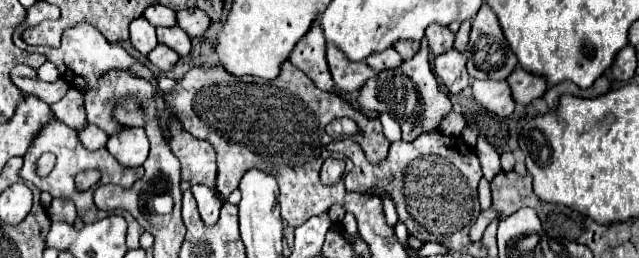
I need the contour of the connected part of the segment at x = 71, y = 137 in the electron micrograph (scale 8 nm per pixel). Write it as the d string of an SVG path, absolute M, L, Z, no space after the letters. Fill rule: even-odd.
M50 122L44 130L40 130L38 138L34 140L34 144L28 148L28 152L24 154L24 166L20 170L20 176L28 182L32 182L38 190L46 190L50 192L54 198L66 198L66 200L72 200L76 210L78 210L78 216L82 218L84 224L88 222L96 222L100 218L104 218L104 212L96 208L94 200L92 200L92 192L96 190L96 186L88 188L86 192L78 192L76 186L74 186L74 176L78 172L84 172L84 170L98 170L102 174L100 182L112 182L112 184L120 184L120 186L132 186L136 180L140 180L144 176L144 168L124 168L120 166L110 154L106 148L98 148L98 150L88 150L82 146L80 138L78 138L78 132L68 128L64 122ZM44 152L52 152L56 156L56 166L54 170L48 174L48 176L38 176L36 174L36 164L38 164L38 158L44 154Z

